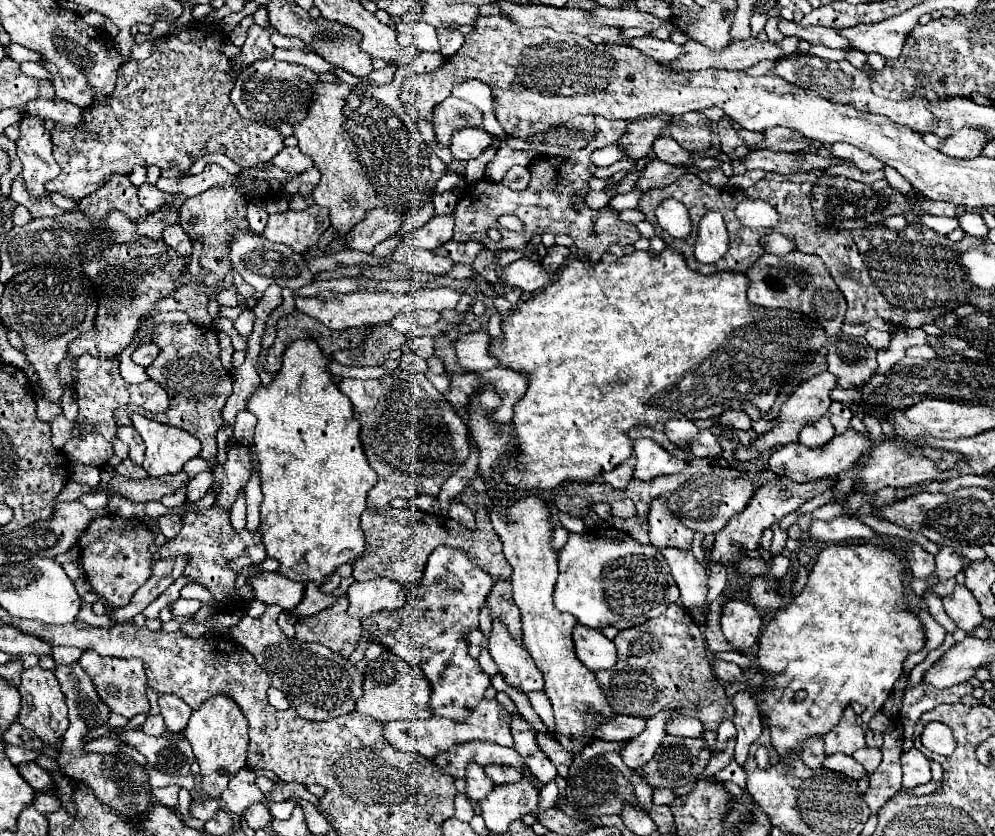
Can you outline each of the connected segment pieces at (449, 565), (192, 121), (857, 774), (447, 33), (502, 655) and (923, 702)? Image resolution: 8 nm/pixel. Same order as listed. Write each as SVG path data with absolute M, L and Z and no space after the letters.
M439 546L431 552L427 566L425 566L425 580L427 582L419 584L417 598L409 598L403 608L389 610L389 612L375 612L369 618L363 618L361 620L363 630L365 630L363 638L369 632L371 640L385 644L395 656L399 656L423 670L423 674L427 676L427 680L433 686L429 704L431 704L435 716L445 716L451 720L465 720L471 714L471 710L479 704L479 700L483 698L483 692L491 686L491 678L481 670L479 662L475 658L471 658L467 652L465 634L471 628L479 628L481 604L489 596L491 586L495 582L489 574L485 574L485 570L481 570L477 564L473 564L465 552L455 552L455 548L445 548L445 546Z
M211 22L189 24L189 30L171 34L169 38L155 42L153 54L143 61L129 60L119 68L119 78L115 90L111 92L111 102L107 106L89 106L83 116L85 122L79 128L69 128L57 124L51 130L53 156L61 166L61 174L45 184L49 192L59 192L73 200L83 200L97 192L113 174L129 174L135 166L159 166L163 170L187 172L197 158L205 154L225 154L241 168L251 168L261 162L269 162L277 152L281 152L283 136L277 128L265 124L243 120L229 100L229 92L235 84L231 76L231 58L227 58L221 48L227 38Z
M829 754L829 756L825 756L823 766L827 770L841 772L841 774L853 778L853 780L859 780L863 774L867 774L861 764L857 764L851 756L845 756L845 754Z
M437 28L437 38L439 38L439 44L441 44L441 54L443 56L455 54L465 42L463 34L455 28Z
M493 620L487 646L507 684L525 694L531 690L543 690L541 670L533 664L529 650L525 644L515 642L513 636L509 636L509 630L501 620Z
M923 680L917 686L906 688L903 696L903 706L899 710L897 722L903 728L903 746L901 750L907 752L913 748L913 730L917 720L923 712L933 710L939 704L955 704L961 702L963 696L973 694L973 686L969 682L961 682L949 688L933 688L931 684L925 684Z

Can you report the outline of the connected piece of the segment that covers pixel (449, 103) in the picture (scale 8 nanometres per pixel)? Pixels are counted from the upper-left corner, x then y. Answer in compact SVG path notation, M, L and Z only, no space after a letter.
M447 98L443 104L435 106L435 112L433 112L433 128L435 128L437 140L447 146L455 130L465 126L477 128L481 126L481 118L483 118L481 110L475 108L473 104L457 98Z

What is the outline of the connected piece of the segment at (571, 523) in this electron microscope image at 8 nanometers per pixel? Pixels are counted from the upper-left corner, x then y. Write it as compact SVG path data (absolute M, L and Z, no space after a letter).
M559 512L557 516L559 516L559 522L561 522L569 532L577 532L577 534L583 534L583 532L585 532L585 524L583 524L581 518L569 516L569 514L565 514L565 512Z

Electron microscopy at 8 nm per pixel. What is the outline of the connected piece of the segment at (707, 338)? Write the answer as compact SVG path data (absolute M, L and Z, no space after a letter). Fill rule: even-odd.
M665 248L661 254L651 254L649 250L635 250L633 254L625 254L621 258L615 258L613 254L605 254L597 266L587 266L581 260L569 262L551 286L547 286L541 294L535 294L531 300L521 304L509 318L503 320L501 328L505 332L505 340L491 342L491 354L499 358L501 366L529 374L527 394L517 402L515 416L513 416L515 438L519 442L517 446L519 456L515 462L503 466L505 480L525 490L531 490L531 488L553 490L573 480L593 480L597 474L611 470L623 460L633 456L633 440L627 436L627 432L633 426L649 426L653 430L663 432L665 422L671 418L709 420L709 418L721 416L723 410L743 410L745 402L751 402L763 414L769 412L773 404L777 402L779 394L787 388L787 384L791 384L793 378L801 372L801 368L809 364L809 356L813 356L813 352L825 352L825 344L829 340L827 340L827 332L821 326L817 326L817 322L809 320L809 316L799 316L799 312L785 312L785 316L779 316L779 318L765 318L767 316L765 310L749 304L747 290L749 290L749 278L743 272L725 270L725 272L703 276L691 270L685 262L685 256L681 256L679 250L673 250L673 248ZM683 356L689 356L689 358L693 356L693 360L695 358L699 360L699 364L689 364L699 374L683 372Z

